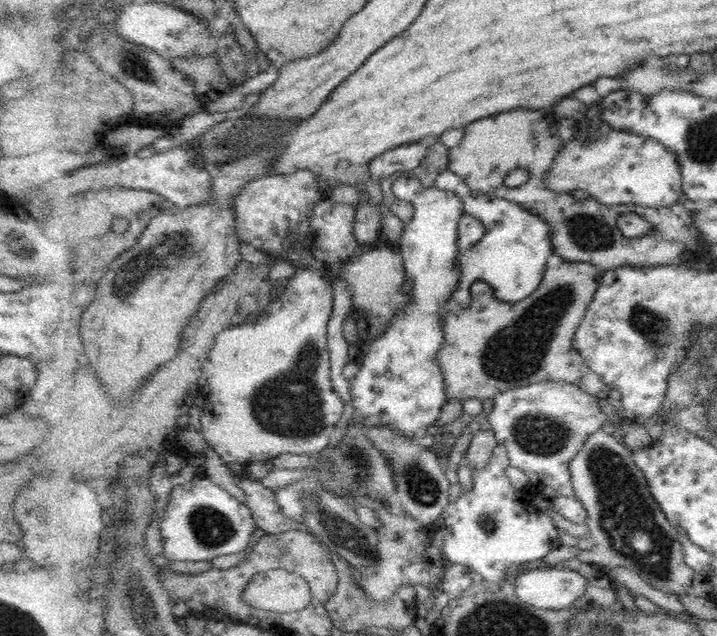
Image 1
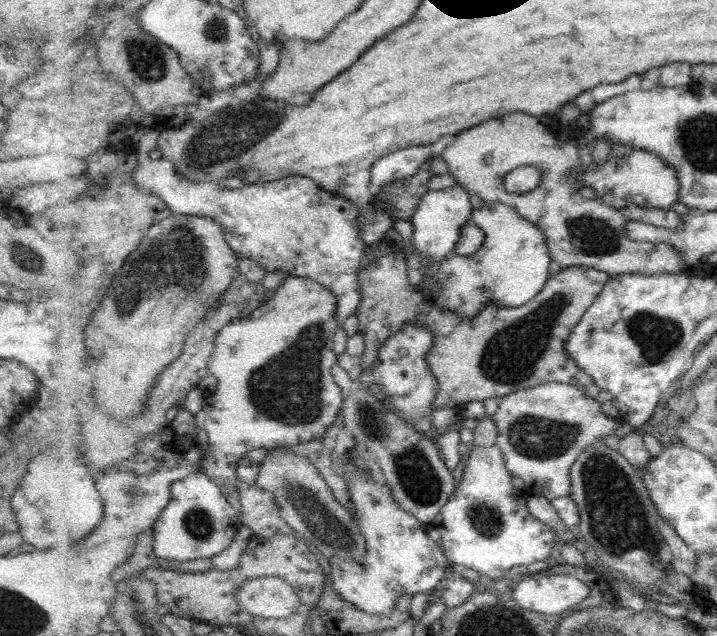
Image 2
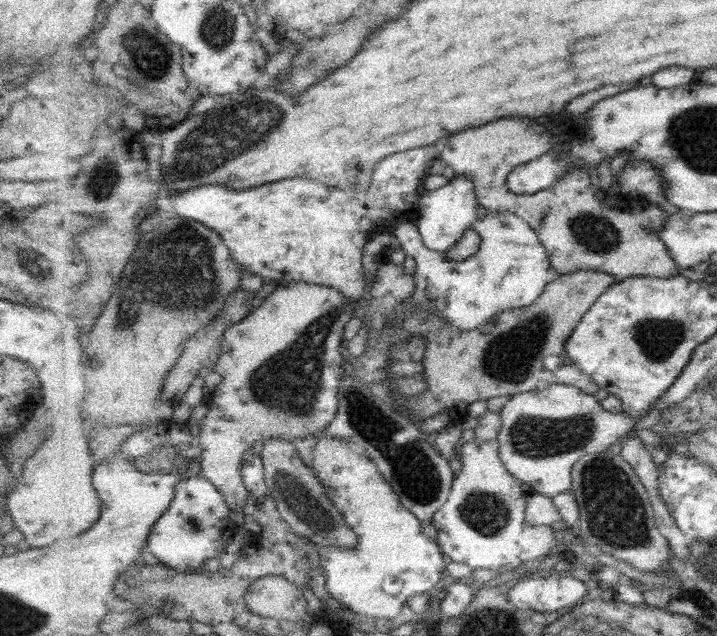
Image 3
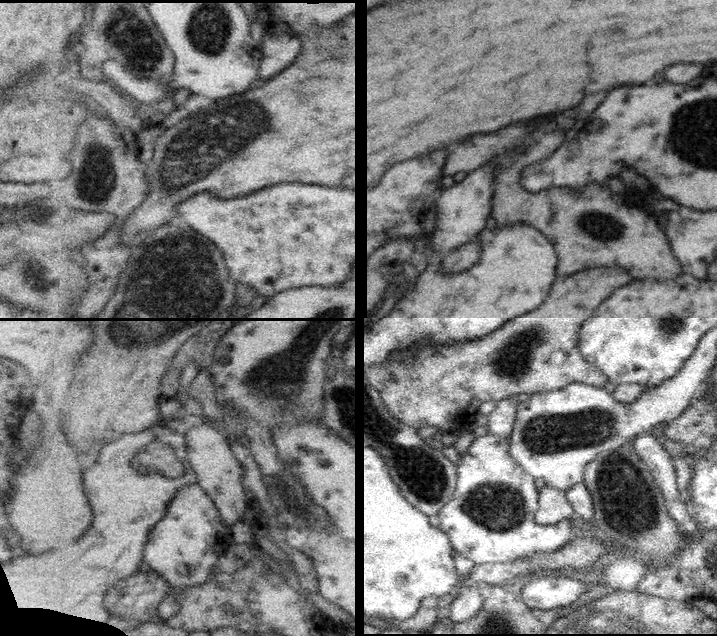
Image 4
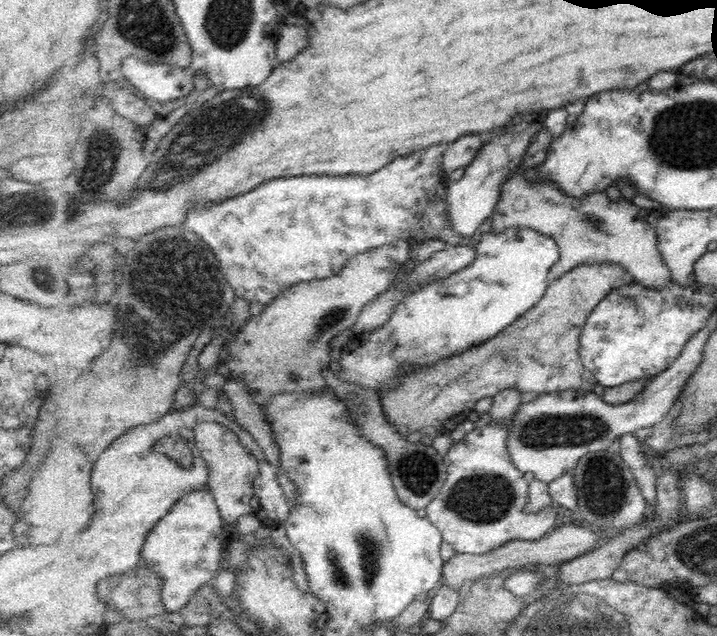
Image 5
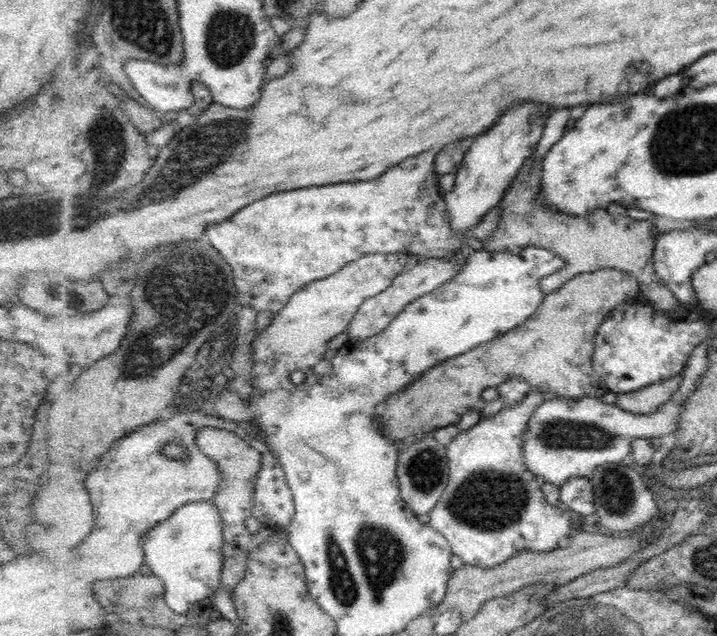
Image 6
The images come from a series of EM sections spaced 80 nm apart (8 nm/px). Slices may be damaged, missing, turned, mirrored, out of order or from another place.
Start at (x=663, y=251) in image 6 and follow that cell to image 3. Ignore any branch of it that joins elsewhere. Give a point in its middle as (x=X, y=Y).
(x=692, y=238)

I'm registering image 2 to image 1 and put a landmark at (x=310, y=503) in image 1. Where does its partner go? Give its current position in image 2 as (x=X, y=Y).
(x=302, y=502)

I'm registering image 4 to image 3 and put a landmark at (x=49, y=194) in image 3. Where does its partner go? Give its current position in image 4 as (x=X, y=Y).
(x=44, y=196)

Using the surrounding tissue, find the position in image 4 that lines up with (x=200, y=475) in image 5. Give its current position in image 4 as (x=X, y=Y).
(x=192, y=479)

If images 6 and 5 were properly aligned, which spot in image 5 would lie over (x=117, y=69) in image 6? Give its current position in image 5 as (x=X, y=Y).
(x=119, y=69)

